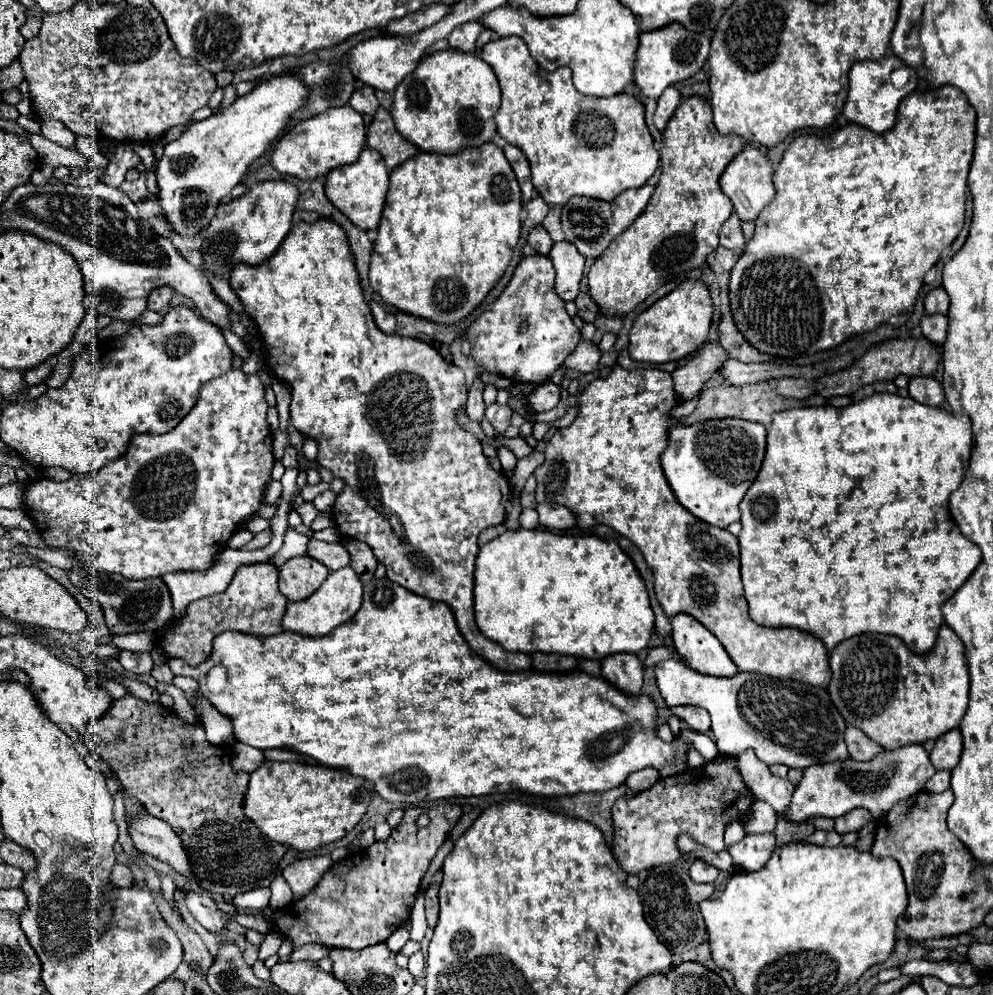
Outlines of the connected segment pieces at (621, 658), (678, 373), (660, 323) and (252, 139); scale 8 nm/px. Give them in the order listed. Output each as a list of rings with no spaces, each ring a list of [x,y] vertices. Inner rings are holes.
[[[613,654],[601,662],[603,678],[627,696],[639,696],[643,686],[643,664],[635,654]]]
[[[707,342],[697,356],[693,356],[687,364],[673,370],[673,388],[679,400],[695,398],[703,384],[719,370],[721,362],[727,358],[727,352],[719,342]]]
[[[687,280],[679,284],[673,292],[657,300],[651,308],[641,312],[635,318],[635,324],[629,332],[629,354],[637,362],[673,362],[687,358],[691,352],[697,352],[709,336],[711,328],[713,302],[709,290],[703,282]]]
[[[281,74],[281,76],[267,80],[265,84],[259,84],[249,94],[237,98],[229,108],[225,108],[201,122],[189,124],[189,128],[177,140],[169,142],[165,146],[165,154],[159,160],[157,170],[155,170],[157,190],[159,190],[155,194],[155,200],[159,202],[163,216],[169,222],[171,230],[181,236],[195,236],[203,228],[207,228],[211,218],[215,216],[215,210],[217,210],[221,198],[231,194],[231,190],[247,174],[249,166],[263,154],[267,144],[271,144],[285,130],[289,118],[293,116],[295,110],[299,110],[305,104],[305,100],[307,100],[305,84],[301,80],[297,80],[297,76],[293,76],[293,74]]]

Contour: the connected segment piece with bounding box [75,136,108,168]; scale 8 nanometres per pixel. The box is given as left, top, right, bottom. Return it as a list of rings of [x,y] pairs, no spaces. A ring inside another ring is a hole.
[[[76,136],[75,147],[78,152],[83,154],[88,159],[88,161],[94,160],[94,162],[96,161],[98,164],[102,162],[102,167],[107,167],[108,160],[98,151],[99,144],[97,141],[93,141],[90,138],[83,136]]]

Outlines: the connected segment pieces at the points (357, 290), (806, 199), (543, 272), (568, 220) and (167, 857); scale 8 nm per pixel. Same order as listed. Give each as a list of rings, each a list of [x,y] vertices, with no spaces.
[[[321,220],[317,222],[315,226],[299,226],[297,230],[293,228],[287,238],[283,240],[283,244],[277,248],[277,252],[265,260],[263,264],[259,266],[247,266],[247,264],[239,264],[233,274],[231,274],[231,288],[237,292],[237,296],[241,298],[243,306],[247,308],[249,316],[257,322],[257,328],[261,332],[261,338],[263,338],[263,344],[265,344],[265,362],[273,368],[275,376],[279,380],[285,380],[291,390],[293,390],[293,400],[291,400],[291,424],[297,428],[297,430],[305,430],[307,428],[299,428],[295,422],[297,422],[297,414],[295,414],[295,398],[303,400],[315,400],[317,396],[317,402],[321,402],[321,406],[325,408],[327,416],[325,418],[325,424],[321,424],[321,430],[319,434],[313,434],[309,438],[315,438],[317,444],[319,444],[319,454],[317,454],[317,460],[321,466],[325,466],[327,470],[333,472],[335,478],[341,478],[345,482],[345,488],[337,494],[337,500],[333,504],[333,512],[331,512],[331,518],[335,522],[335,526],[339,528],[341,534],[349,536],[349,538],[355,538],[355,540],[361,540],[365,544],[369,544],[369,548],[373,550],[373,554],[377,556],[377,560],[387,568],[387,578],[391,582],[397,582],[401,584],[403,588],[419,594],[419,596],[425,596],[429,600],[437,600],[437,602],[445,602],[453,614],[455,614],[455,620],[457,620],[457,626],[463,634],[463,638],[467,640],[467,644],[471,646],[471,650],[479,656],[483,656],[493,668],[501,670],[501,672],[527,672],[531,670],[531,656],[525,656],[521,652],[505,652],[497,642],[493,640],[487,640],[485,636],[481,636],[477,624],[475,624],[475,618],[473,618],[473,570],[475,570],[475,556],[479,552],[477,548],[477,536],[481,530],[485,530],[487,526],[497,526],[505,520],[505,506],[507,502],[511,500],[511,486],[509,486],[509,480],[503,472],[495,472],[489,464],[489,458],[483,454],[483,448],[481,448],[481,442],[467,430],[461,428],[461,424],[457,422],[457,412],[459,410],[465,410],[467,406],[467,388],[465,388],[465,378],[463,378],[463,370],[457,368],[455,364],[447,364],[443,360],[443,356],[431,348],[429,344],[421,342],[421,340],[415,340],[415,338],[403,338],[403,336],[397,336],[397,334],[383,334],[375,320],[373,320],[373,314],[369,310],[369,304],[365,302],[363,298],[363,290],[361,290],[361,284],[359,284],[359,276],[357,276],[357,270],[355,270],[355,264],[353,264],[353,254],[349,250],[349,242],[347,242],[347,236],[345,236],[345,230],[331,222],[331,220]]]
[[[941,86],[937,90],[925,90],[923,94],[917,92],[909,94],[901,102],[897,124],[883,134],[875,134],[859,124],[847,124],[829,136],[797,136],[785,150],[773,174],[773,184],[777,194],[773,202],[765,206],[757,216],[753,238],[747,242],[745,252],[741,254],[741,258],[737,260],[729,276],[731,312],[733,312],[735,326],[743,334],[743,338],[763,354],[771,354],[779,358],[799,358],[799,356],[837,348],[847,338],[871,332],[881,324],[893,324],[893,326],[907,324],[917,294],[923,286],[925,272],[931,266],[935,266],[941,252],[947,246],[951,246],[951,242],[957,238],[957,234],[963,228],[965,200],[967,200],[967,174],[973,158],[973,146],[975,146],[975,110],[969,104],[967,96],[955,86]]]
[[[527,256],[519,262],[503,294],[467,330],[477,368],[487,368],[525,384],[541,384],[553,376],[581,338],[553,284],[555,268],[547,256]]]
[[[645,184],[643,188],[637,190],[625,190],[619,194],[613,202],[603,202],[603,200],[593,200],[593,198],[571,198],[563,206],[563,216],[561,216],[561,226],[565,232],[567,242],[575,244],[577,250],[587,256],[587,258],[599,258],[607,246],[621,234],[625,232],[635,218],[639,218],[653,194],[653,186]]]
[[[135,814],[127,824],[127,832],[137,850],[153,854],[177,872],[191,874],[185,848],[179,836],[169,828],[169,824],[165,824],[165,820],[159,820],[149,814]]]

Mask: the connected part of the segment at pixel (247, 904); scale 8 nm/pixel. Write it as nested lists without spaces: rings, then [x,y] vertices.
[[[269,887],[254,888],[240,893],[233,900],[235,906],[241,908],[255,908],[255,910],[265,910],[269,906]]]

